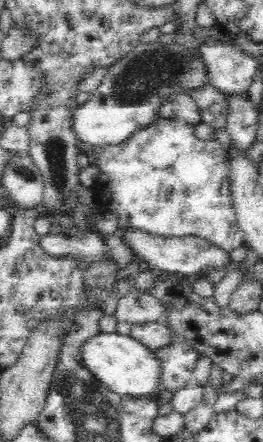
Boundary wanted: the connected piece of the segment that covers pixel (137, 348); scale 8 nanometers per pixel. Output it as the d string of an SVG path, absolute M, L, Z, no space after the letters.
M116 331L100 333L87 340L83 346L83 359L87 369L107 387L120 395L155 396L160 390L162 361L154 351L146 348L129 334L120 335Z

